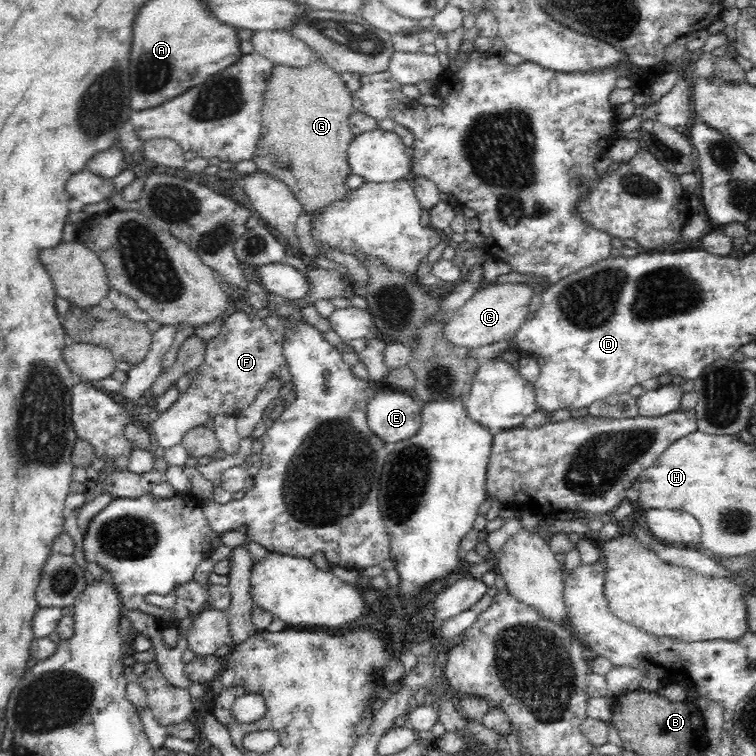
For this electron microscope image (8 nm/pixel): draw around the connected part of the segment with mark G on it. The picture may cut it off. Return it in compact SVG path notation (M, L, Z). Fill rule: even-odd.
M317 61L316 64L306 66L306 69L274 66L263 94L260 120L263 131L252 160L256 163L256 170L265 171L289 186L312 221L317 221L331 205L348 200L352 193L345 180L351 173L347 148L355 137L349 127L349 118L354 112L349 88L344 84L340 73L336 73L326 62Z

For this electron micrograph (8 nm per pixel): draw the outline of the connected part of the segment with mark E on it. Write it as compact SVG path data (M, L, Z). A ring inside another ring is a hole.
M389 387L370 399L366 420L370 430L390 445L418 432L422 408L412 393Z

